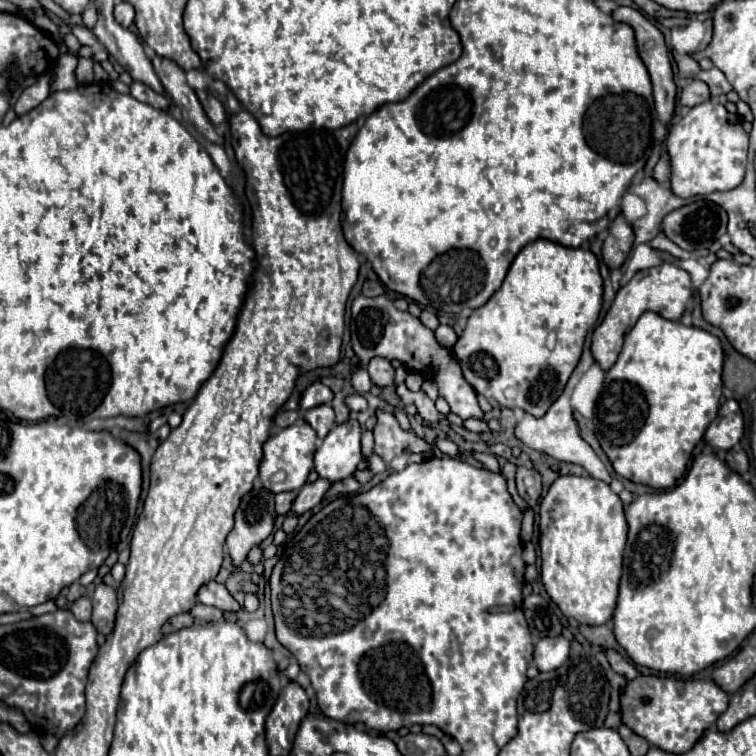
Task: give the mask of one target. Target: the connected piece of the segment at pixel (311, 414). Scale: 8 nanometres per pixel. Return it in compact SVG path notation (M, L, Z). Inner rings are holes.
M322 404L322 406L308 410L304 414L304 420L316 430L318 438L324 438L324 434L328 434L328 430L332 430L332 426L334 426L334 410L332 410L332 406Z

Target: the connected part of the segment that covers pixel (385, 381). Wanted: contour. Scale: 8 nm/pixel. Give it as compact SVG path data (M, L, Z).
M374 358L368 364L368 374L374 386L378 388L386 388L386 386L396 386L396 378L394 378L394 368L390 364L390 360L384 358Z

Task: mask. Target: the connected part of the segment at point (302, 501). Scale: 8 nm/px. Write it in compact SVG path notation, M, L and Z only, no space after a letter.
M318 478L316 482L308 482L308 484L304 484L302 486L302 490L298 492L298 496L296 496L296 500L292 502L292 514L296 514L296 516L302 516L304 512L308 512L308 510L312 510L320 500L322 500L322 496L324 496L324 492L330 488L330 484L326 482L326 480L322 480L322 478Z

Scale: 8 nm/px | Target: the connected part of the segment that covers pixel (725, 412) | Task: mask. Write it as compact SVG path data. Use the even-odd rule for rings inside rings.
M726 400L720 410L716 420L708 426L704 440L706 444L710 444L710 448L714 452L728 452L730 448L734 448L740 438L744 434L744 420L742 420L742 412L736 400Z

